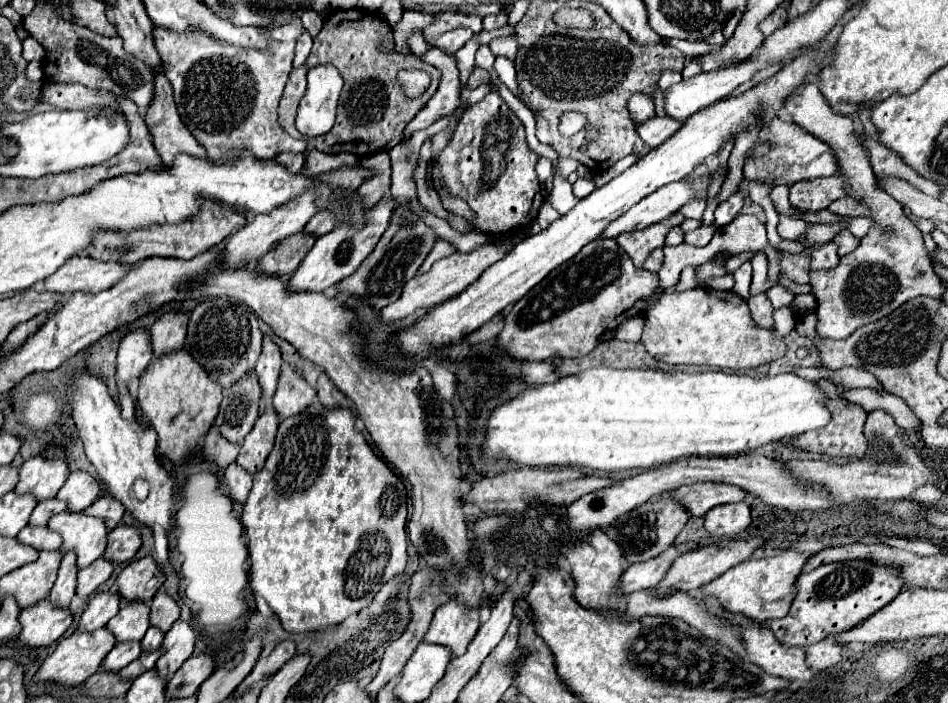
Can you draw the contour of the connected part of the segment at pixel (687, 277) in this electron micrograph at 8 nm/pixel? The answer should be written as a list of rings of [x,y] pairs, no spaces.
[[[687,266],[681,272],[681,280],[677,284],[677,290],[689,290],[693,286],[699,286],[699,278],[697,278],[697,266]]]

